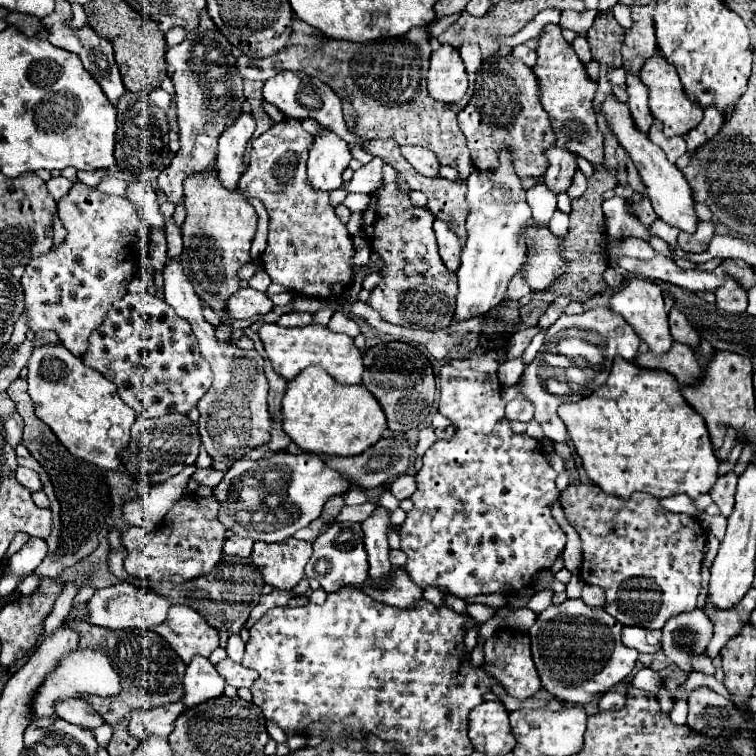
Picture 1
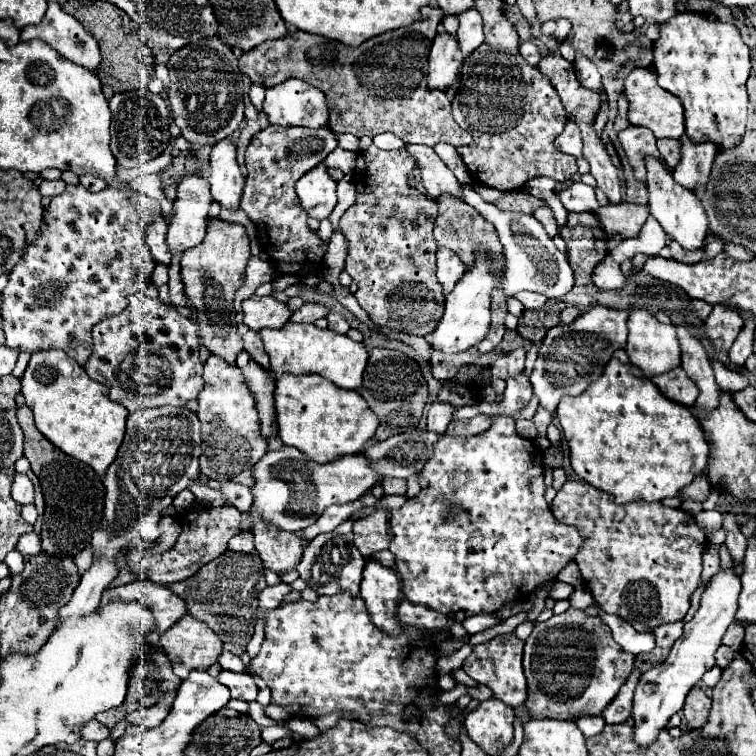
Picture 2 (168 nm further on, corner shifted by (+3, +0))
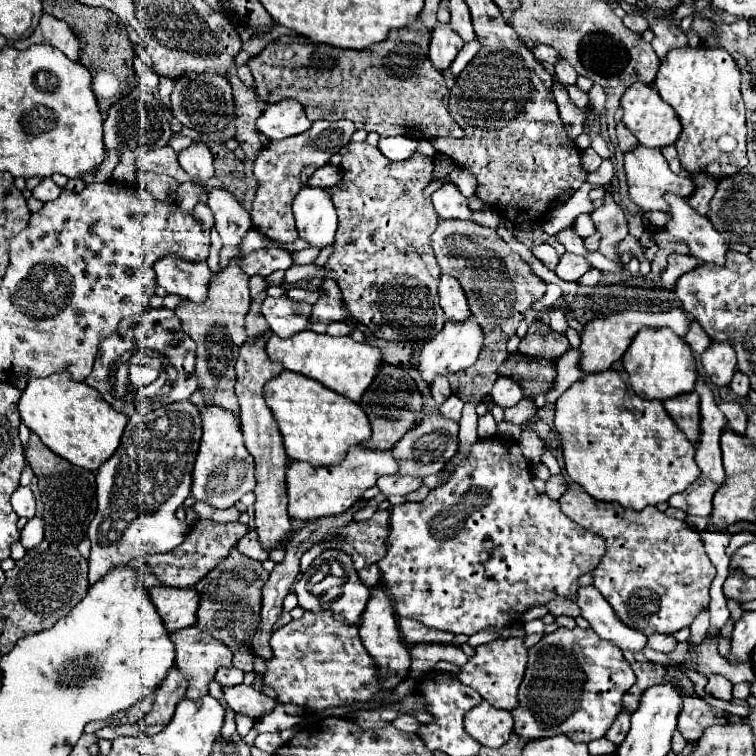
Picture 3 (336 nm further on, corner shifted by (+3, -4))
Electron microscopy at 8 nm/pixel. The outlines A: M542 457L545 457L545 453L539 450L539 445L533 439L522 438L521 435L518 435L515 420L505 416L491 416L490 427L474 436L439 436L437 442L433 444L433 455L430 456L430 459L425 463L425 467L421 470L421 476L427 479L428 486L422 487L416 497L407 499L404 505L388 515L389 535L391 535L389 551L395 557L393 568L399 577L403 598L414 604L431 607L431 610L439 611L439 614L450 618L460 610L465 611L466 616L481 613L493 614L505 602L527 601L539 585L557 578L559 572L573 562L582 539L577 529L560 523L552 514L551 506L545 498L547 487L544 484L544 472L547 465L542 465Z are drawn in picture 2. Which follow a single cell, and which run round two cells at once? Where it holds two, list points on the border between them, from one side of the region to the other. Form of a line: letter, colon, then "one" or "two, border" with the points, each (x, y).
A: one

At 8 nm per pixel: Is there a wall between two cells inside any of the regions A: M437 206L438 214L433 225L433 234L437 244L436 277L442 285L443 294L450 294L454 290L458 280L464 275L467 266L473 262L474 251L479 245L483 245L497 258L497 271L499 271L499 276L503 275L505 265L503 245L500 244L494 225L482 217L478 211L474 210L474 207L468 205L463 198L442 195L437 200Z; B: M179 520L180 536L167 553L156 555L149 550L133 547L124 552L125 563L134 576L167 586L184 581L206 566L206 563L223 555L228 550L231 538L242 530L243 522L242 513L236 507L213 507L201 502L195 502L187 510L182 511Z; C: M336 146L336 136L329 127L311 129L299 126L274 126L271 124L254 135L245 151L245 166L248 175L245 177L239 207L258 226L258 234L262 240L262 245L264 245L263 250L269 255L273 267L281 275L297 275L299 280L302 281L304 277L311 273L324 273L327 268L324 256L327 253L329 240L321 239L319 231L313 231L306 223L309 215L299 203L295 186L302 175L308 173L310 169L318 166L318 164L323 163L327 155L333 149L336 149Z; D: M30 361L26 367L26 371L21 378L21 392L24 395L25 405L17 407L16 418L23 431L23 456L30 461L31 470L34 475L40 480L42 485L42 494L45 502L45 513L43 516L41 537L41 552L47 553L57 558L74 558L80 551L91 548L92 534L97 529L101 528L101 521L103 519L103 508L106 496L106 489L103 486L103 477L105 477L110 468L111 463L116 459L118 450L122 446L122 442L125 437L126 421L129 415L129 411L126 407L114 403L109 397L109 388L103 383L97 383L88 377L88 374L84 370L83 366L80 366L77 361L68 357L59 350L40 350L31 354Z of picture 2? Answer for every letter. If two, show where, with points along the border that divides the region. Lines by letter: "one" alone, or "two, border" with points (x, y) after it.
A: two, border (437, 246), (442, 245), (452, 250), (467, 265)
B: one
C: one
D: two, border (24, 405), (31, 411), (34, 425), (55, 446), (70, 456), (85, 462), (102, 478)

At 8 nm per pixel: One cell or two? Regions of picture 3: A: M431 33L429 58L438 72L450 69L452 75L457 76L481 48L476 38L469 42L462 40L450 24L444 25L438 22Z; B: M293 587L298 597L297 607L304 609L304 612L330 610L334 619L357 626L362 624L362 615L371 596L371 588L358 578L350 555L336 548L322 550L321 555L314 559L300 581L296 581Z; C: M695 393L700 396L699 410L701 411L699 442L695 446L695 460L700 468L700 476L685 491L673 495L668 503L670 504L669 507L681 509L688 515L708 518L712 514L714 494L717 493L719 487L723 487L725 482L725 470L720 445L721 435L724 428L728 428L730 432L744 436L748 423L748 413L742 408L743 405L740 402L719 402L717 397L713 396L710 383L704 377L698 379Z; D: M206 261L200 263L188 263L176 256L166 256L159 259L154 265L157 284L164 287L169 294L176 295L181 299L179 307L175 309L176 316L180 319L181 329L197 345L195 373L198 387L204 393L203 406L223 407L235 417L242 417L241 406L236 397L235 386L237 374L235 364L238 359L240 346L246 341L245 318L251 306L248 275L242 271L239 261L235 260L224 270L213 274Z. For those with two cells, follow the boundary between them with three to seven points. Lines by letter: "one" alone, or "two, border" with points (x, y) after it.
A: two, border (465, 42), (449, 64), (449, 68)
B: one
C: two, border (718, 401), (717, 408), (723, 414), (727, 427)
D: two, border (214, 274), (210, 280), (206, 298), (203, 302), (197, 303), (184, 299), (181, 300)

